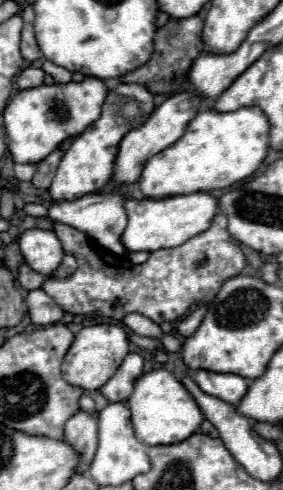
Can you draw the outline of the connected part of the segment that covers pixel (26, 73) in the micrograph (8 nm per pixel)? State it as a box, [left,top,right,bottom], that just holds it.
[18,67,44,89]

